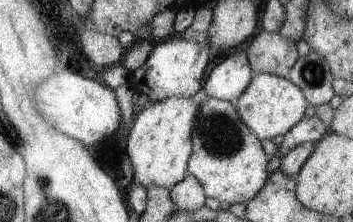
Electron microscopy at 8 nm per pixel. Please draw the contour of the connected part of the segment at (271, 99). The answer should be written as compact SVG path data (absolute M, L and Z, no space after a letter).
M259 74L253 77L235 105L242 122L262 141L284 136L293 129L305 117L309 104L304 93L288 79L273 74Z

